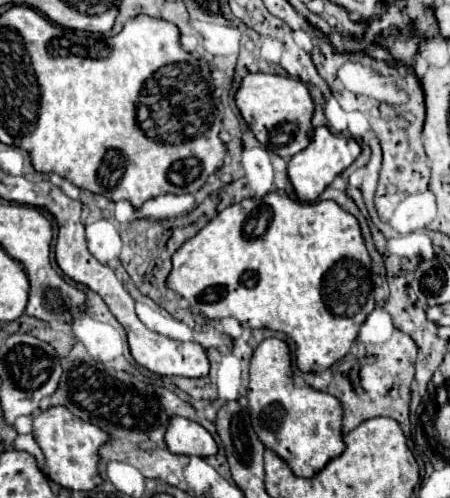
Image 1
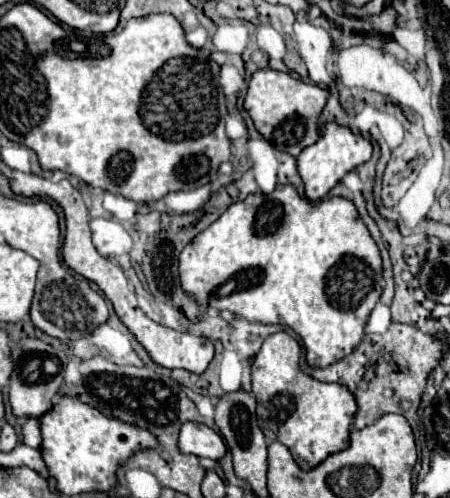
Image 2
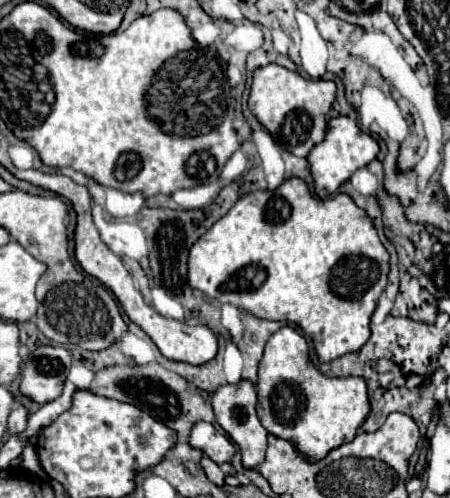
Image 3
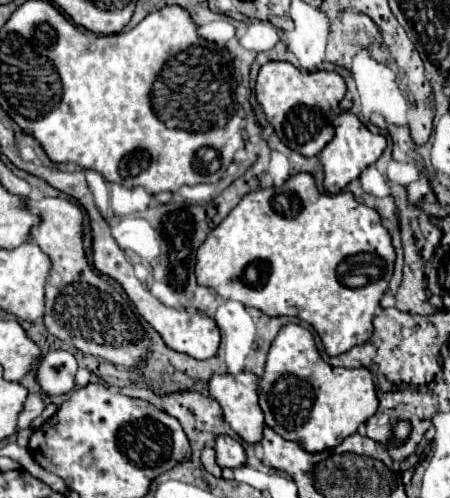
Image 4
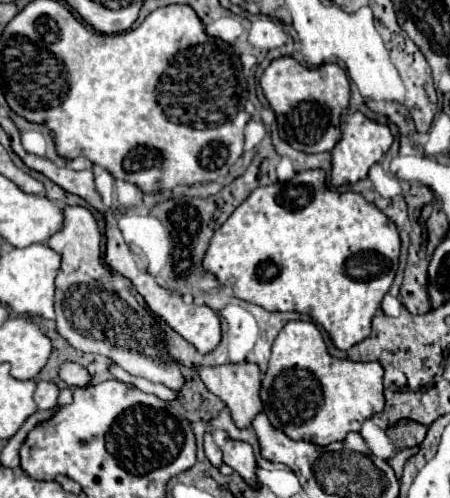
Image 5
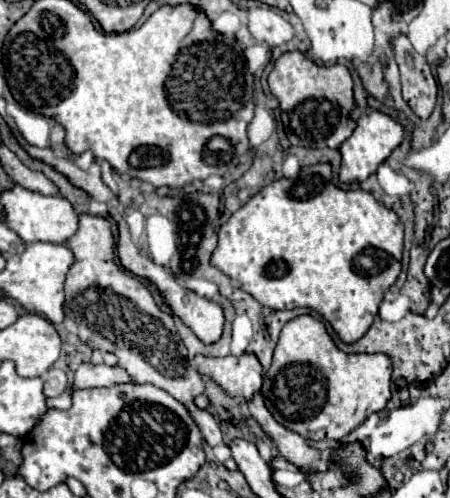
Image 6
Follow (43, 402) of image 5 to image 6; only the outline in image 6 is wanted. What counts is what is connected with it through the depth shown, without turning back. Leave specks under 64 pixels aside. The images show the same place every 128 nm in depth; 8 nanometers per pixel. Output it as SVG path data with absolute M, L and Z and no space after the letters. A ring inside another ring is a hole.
M52 368L48 370L44 376L44 394L50 398L50 396L60 396L66 388L66 372L64 370L58 370L58 368Z

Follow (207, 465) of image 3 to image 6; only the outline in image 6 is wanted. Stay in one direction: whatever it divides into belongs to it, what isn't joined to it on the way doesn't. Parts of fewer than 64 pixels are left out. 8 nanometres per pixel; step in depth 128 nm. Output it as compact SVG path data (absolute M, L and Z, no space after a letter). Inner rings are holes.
M80 214L80 228L66 244L76 256L76 262L66 278L66 306L68 314L78 322L80 340L90 348L114 352L120 366L136 384L154 384L172 394L188 408L206 442L210 446L222 444L218 420L208 410L194 404L194 398L206 388L206 376L196 372L196 368L188 362L188 352L180 336L176 336L172 314L160 308L154 294L142 280L116 264L112 224L100 216Z

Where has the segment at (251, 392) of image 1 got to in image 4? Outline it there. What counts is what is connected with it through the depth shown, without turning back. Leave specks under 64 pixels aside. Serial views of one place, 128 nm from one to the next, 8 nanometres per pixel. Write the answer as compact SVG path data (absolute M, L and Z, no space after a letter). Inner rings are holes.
M286 324L268 352L266 370L260 378L260 408L266 416L266 424L286 440L298 442L308 452L322 452L338 446L346 436L354 434L378 410L378 394L368 368L336 368L322 360L314 336L300 324Z

